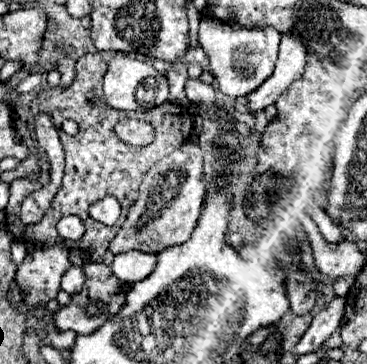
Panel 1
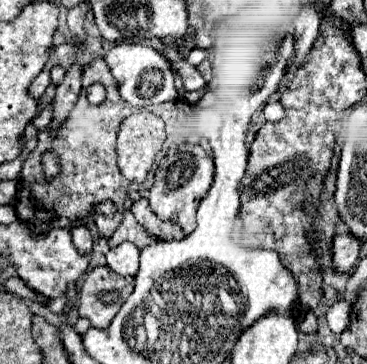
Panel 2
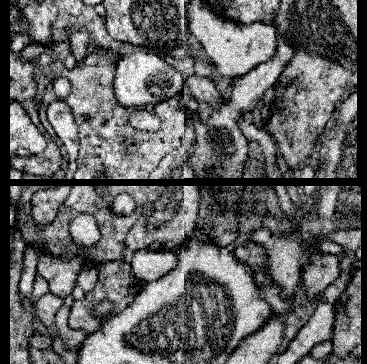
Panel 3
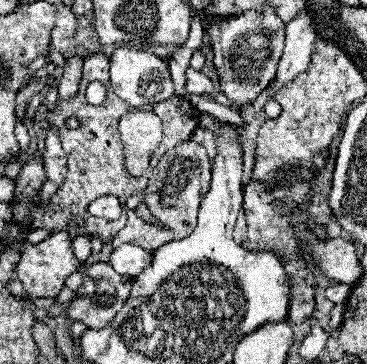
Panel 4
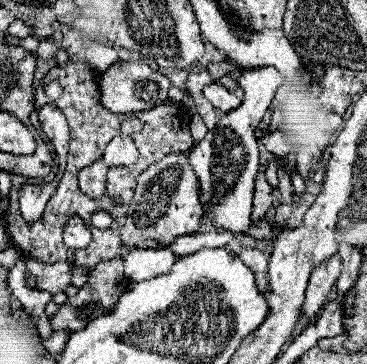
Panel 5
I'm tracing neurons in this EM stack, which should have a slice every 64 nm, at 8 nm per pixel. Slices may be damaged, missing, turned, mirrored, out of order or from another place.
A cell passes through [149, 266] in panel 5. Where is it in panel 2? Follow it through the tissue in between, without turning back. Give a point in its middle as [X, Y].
[124, 260]

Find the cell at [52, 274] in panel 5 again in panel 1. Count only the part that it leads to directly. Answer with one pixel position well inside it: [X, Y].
[39, 276]

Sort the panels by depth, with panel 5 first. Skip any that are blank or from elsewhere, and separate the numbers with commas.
5, 3, 1, 4, 2

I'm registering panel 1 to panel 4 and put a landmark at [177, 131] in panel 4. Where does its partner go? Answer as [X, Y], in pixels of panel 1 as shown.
[173, 137]

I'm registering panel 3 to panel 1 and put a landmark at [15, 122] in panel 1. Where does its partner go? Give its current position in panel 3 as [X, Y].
[29, 113]

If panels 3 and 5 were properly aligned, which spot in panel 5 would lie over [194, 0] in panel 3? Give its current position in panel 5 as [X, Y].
[204, 4]

